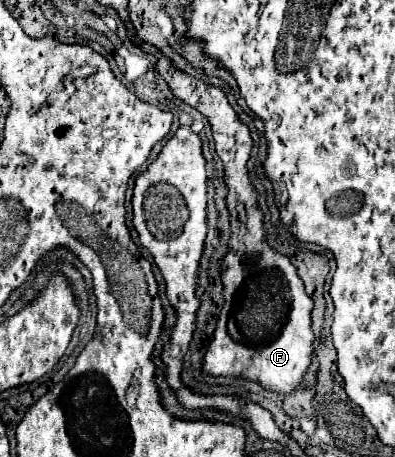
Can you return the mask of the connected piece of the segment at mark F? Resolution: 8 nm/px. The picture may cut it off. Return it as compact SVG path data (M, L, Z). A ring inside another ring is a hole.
M157 54L157 58L159 60L155 70L167 80L173 94L191 104L195 110L203 112L211 122L215 150L225 166L225 202L231 214L231 238L227 244L229 250L219 268L225 304L221 308L215 334L205 348L201 370L211 376L241 376L245 380L259 382L259 386L265 390L291 394L303 386L303 376L313 356L313 300L305 294L289 258L273 250L265 240L263 212L255 204L255 190L245 166L253 146L251 132L245 124L239 122L221 88L205 86L201 80L175 70L173 64L161 54Z

